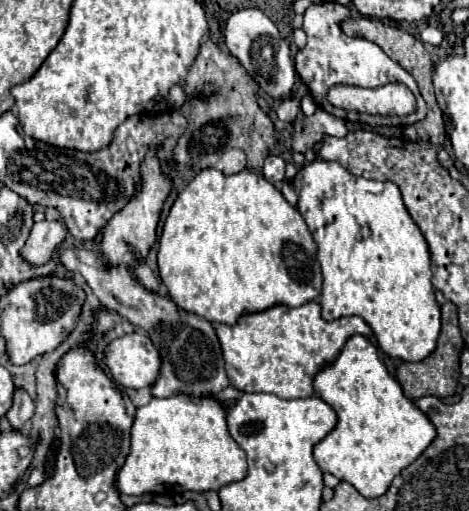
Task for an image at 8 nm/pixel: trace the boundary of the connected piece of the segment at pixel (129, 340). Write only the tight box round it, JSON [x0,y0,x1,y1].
[107,332,161,388]

